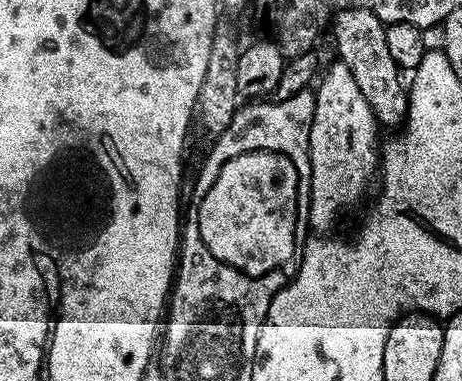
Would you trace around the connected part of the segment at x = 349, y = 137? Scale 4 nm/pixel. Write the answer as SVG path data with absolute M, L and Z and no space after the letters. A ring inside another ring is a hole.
M334 61L330 68L321 72L320 78L316 83L314 91L314 116L312 117L312 133L310 134L310 202L308 204L308 223L311 228L315 227L315 232L326 233L329 227L334 227L341 217L342 211L346 211L349 207L354 207L366 195L366 190L370 187L370 182L375 182L376 176L380 171L380 138L378 139L378 131L380 132L380 124L374 118L372 109L368 105L368 101L364 101L364 93L360 93L360 88L356 85L355 79L352 77L352 69L348 69L348 65L344 65L340 61Z

